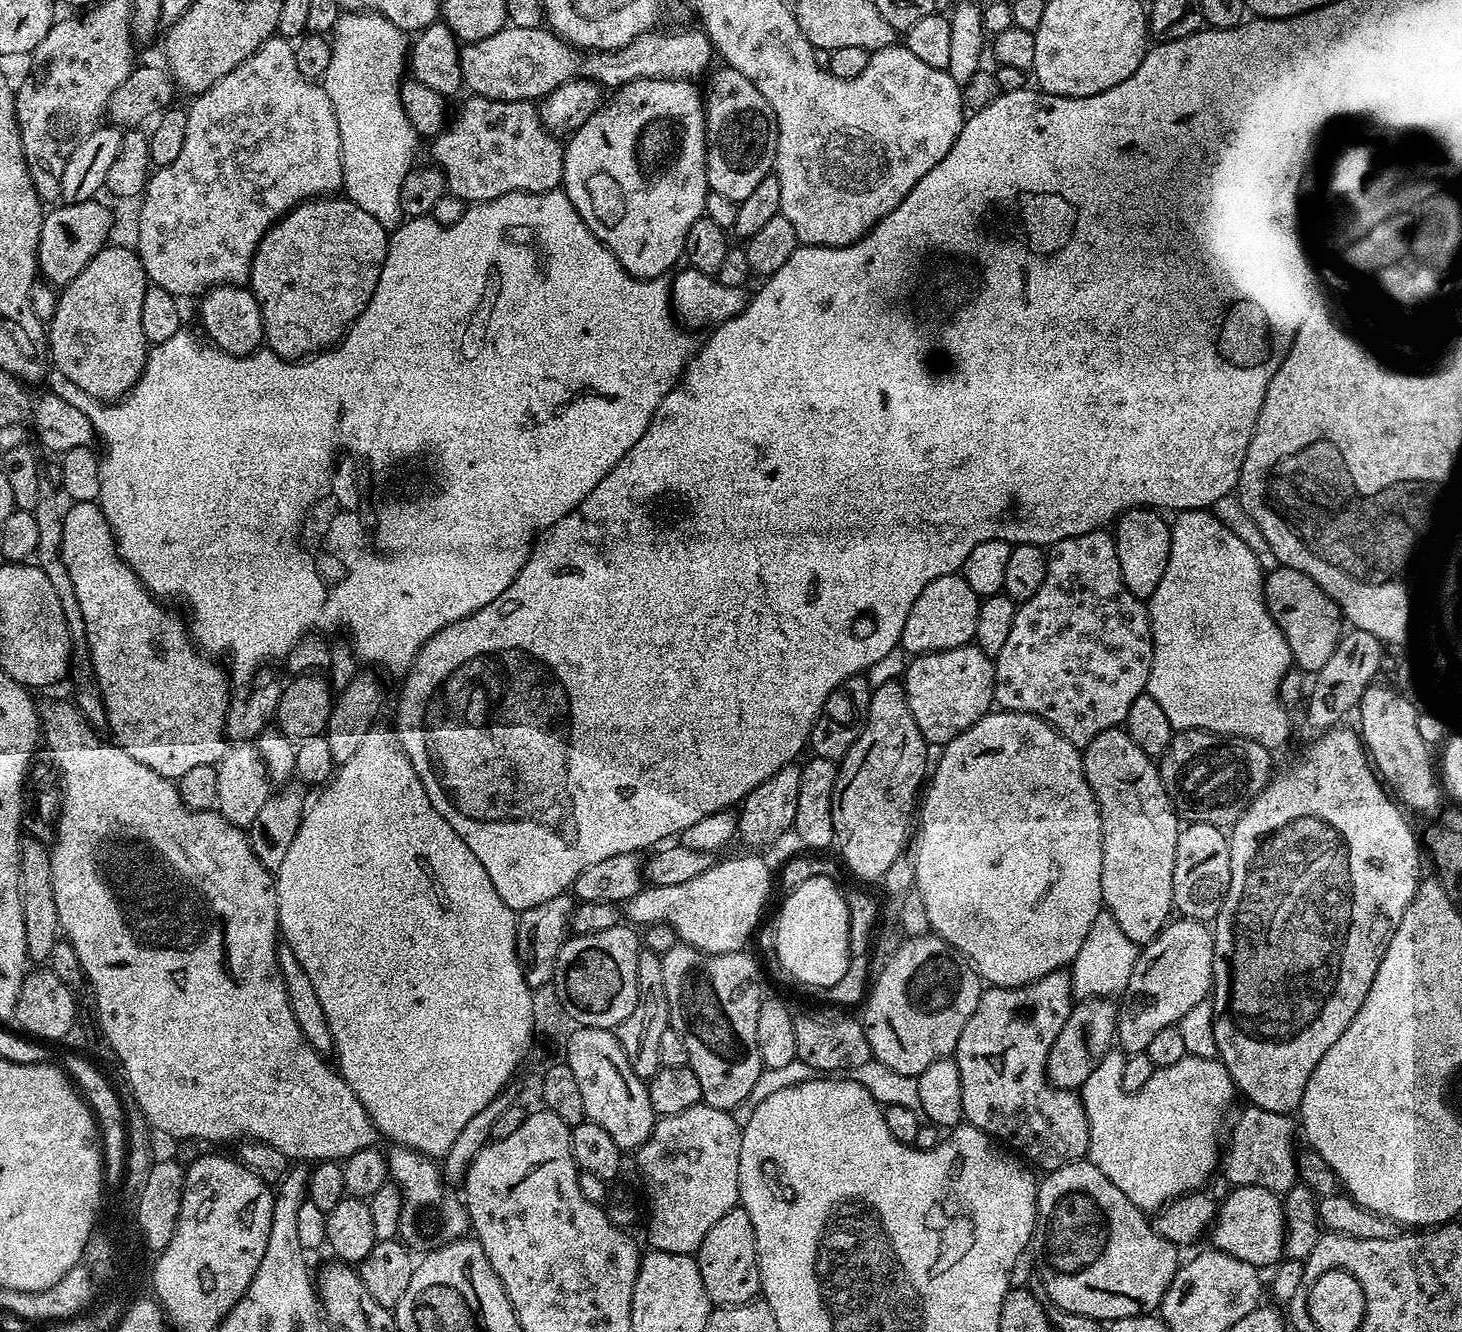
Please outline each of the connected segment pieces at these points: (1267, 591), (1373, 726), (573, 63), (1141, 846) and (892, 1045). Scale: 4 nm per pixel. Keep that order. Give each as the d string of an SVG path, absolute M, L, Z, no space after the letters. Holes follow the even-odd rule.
M1276 566L1273 569L1262 580L1264 609L1286 640L1293 665L1308 674L1315 674L1326 665L1338 639L1333 605L1308 576L1293 568Z
M1385 686L1368 687L1361 696L1358 705L1360 728L1358 735L1378 773L1379 779L1390 789L1391 795L1405 809L1412 812L1441 811L1440 794L1442 784L1438 779L1437 769L1432 769L1430 745L1422 742L1418 734L1418 708L1413 701L1401 696L1395 688ZM1408 807L1408 808L1407 808Z
M505 26L498 34L490 34L490 38L461 47L463 87L469 88L469 93L491 100L539 102L573 78L587 78L605 89L615 90L635 80L695 81L696 76L703 77L709 71L714 49L703 30L696 27L680 28L677 32L660 31L643 32L634 42L613 52L583 52L547 27L522 30Z
M1123 727L1111 728L1102 734L1098 734L1098 738L1091 740L1091 742L1082 749L1082 759L1084 761L1084 777L1088 779L1088 785L1094 794L1096 805L1100 811L1100 829L1102 830L1103 907L1114 918L1118 930L1122 930L1122 934L1126 934L1126 938L1130 938L1130 942L1134 942L1138 946L1145 946L1151 943L1151 941L1163 931L1174 912L1172 907L1172 891L1174 890L1174 854L1178 850L1178 834L1182 827L1182 821L1172 808L1170 798L1166 794L1157 761L1143 752L1143 750L1131 740Z
M910 936L903 942L905 944L885 962L876 980L874 976L871 981L870 991L862 1004L862 1023L873 1060L898 1074L918 1077L922 1070L926 1070L926 1066L930 1066L930 1062L938 1062L955 1053L962 1026L970 1022L970 1014L974 1014L980 1001L982 981L975 968L965 962L960 953L941 936Z

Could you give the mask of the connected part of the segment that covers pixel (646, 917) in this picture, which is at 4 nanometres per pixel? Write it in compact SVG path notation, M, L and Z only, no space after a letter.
M748 854L752 856L736 856L733 860L724 860L721 862L713 863L713 866L710 870L706 870L702 874L698 874L698 878L690 878L690 882L682 882L679 886L658 886L657 888L653 888L651 886L645 886L640 889L638 895L634 898L630 898L626 901L626 916L628 916L633 925L636 926L647 926L650 924L668 924L671 926L677 937L683 943L689 944L691 948L697 948L698 950L702 950L703 952L738 952L741 951L745 947L744 943L747 942L748 939L752 936L752 931L756 928L756 923L760 920L760 915L764 912L764 903L768 900L768 895L772 892L772 880L774 884L774 872L771 872L768 869L768 864L763 860L763 855L760 854Z

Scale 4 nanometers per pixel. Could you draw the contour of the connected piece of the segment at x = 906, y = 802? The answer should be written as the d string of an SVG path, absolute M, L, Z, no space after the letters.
M896 682L896 684L875 685L875 687L872 688L872 697L870 698L870 706L868 707L868 717L864 723L862 734L858 734L854 746L850 746L850 750L845 754L844 759L839 761L836 769L836 781L834 782L834 794L832 795L832 829L834 830L834 848L835 851L840 851L840 856L844 859L845 866L848 867L858 879L876 880L876 882L883 881L886 870L890 870L894 858L898 858L898 854L905 851L907 844L904 843L906 843L907 840L909 843L910 840L910 832L908 836L908 823L910 823L911 820L913 823L914 809L918 804L918 793L921 791L922 785L925 783L926 769L929 767L928 751L930 751L929 745L922 738L922 734L918 730L918 726L910 714L910 706L904 697L903 683Z

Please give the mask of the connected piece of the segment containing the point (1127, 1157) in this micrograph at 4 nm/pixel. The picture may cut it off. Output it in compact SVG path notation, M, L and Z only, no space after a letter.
M1110 1050L1084 1083L1082 1099L1088 1119L1087 1159L1095 1168L1102 1170L1102 1174L1106 1174L1106 1178L1110 1178L1110 1182L1114 1182L1114 1186L1134 1202L1134 1206L1152 1214L1178 1196L1203 1189L1212 1171L1215 1168L1217 1171L1222 1156L1221 1145L1216 1145L1220 1123L1224 1120L1224 1111L1231 1106L1232 1099L1237 1099L1238 1093L1226 1066L1216 1058L1184 1056L1174 1062L1174 1066L1155 1069L1150 1082L1137 1092L1124 1090L1123 1065L1121 1053Z

